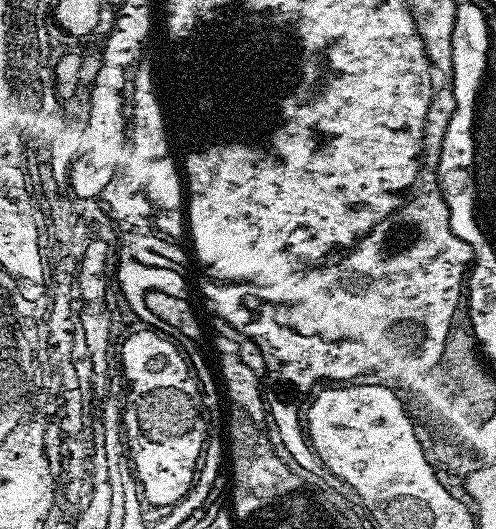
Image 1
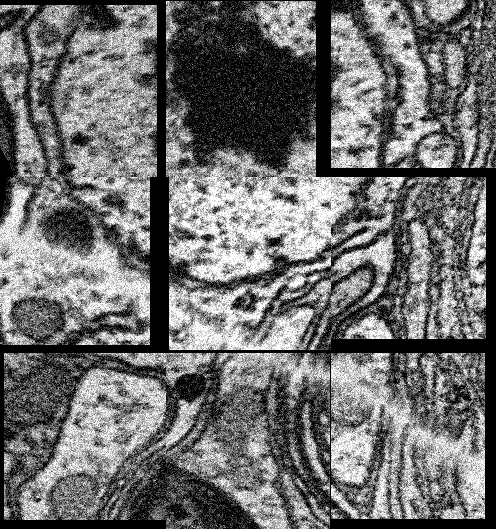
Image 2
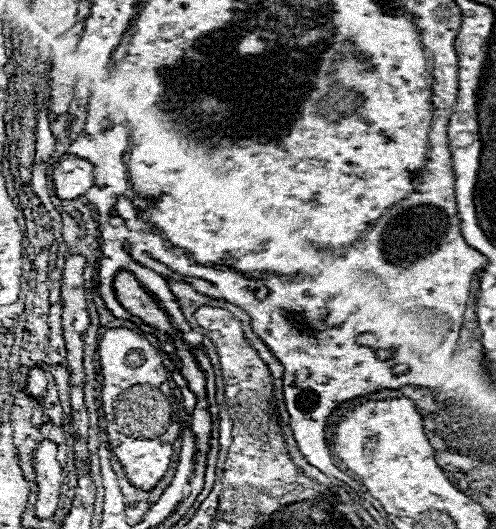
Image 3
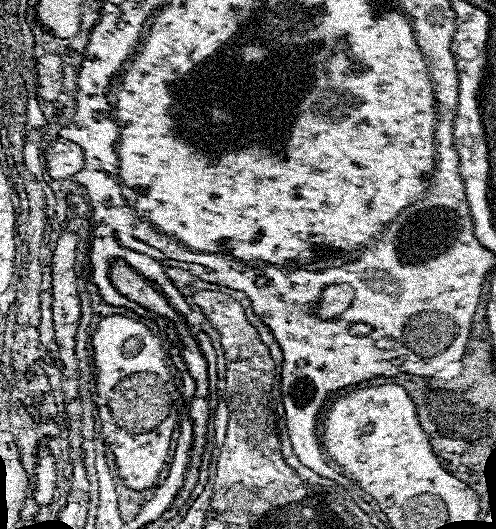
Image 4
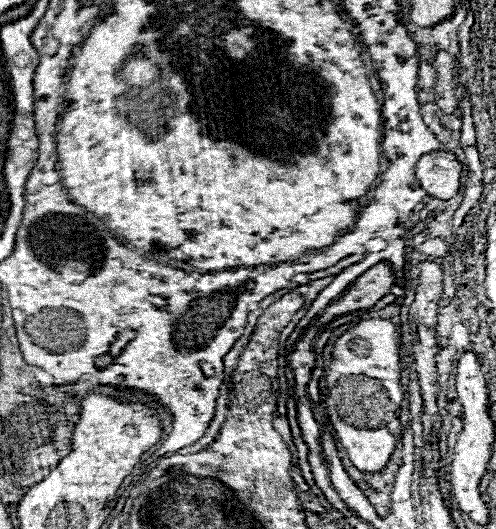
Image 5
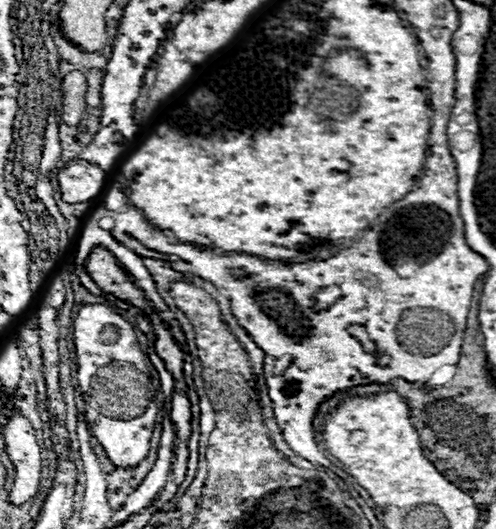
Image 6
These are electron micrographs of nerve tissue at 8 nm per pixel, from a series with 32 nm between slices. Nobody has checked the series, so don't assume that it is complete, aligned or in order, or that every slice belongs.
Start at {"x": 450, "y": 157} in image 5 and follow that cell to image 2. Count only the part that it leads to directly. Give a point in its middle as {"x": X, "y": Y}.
{"x": 436, "y": 152}

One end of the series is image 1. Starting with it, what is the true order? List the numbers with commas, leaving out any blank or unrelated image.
1, 2, 4, 3, 6, 5

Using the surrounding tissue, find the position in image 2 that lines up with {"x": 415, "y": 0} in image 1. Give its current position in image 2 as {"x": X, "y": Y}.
{"x": 63, "y": 20}

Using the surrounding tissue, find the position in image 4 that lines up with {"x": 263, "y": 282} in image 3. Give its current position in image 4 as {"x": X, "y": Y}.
{"x": 260, "y": 268}

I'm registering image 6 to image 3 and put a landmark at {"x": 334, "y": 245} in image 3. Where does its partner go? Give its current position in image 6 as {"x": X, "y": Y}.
{"x": 334, "y": 243}

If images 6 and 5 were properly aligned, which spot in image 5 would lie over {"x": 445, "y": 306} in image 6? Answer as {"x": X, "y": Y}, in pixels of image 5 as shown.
{"x": 34, "y": 307}

